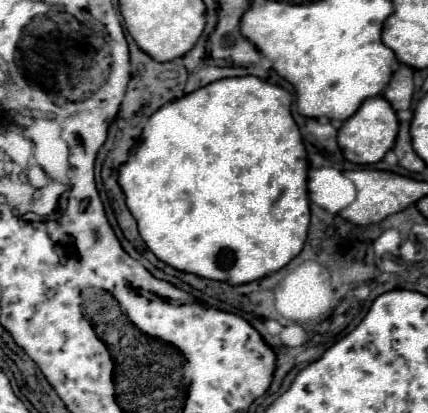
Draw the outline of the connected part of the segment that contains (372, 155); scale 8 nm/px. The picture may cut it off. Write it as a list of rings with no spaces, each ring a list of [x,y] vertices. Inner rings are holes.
[[[373,96],[369,100],[365,100],[365,104],[361,104],[361,108],[343,122],[343,126],[339,128],[339,148],[343,152],[343,156],[353,162],[353,164],[375,164],[379,162],[395,144],[397,138],[397,128],[399,128],[399,120],[395,116],[395,110],[391,108],[391,104],[383,98],[383,96]]]

